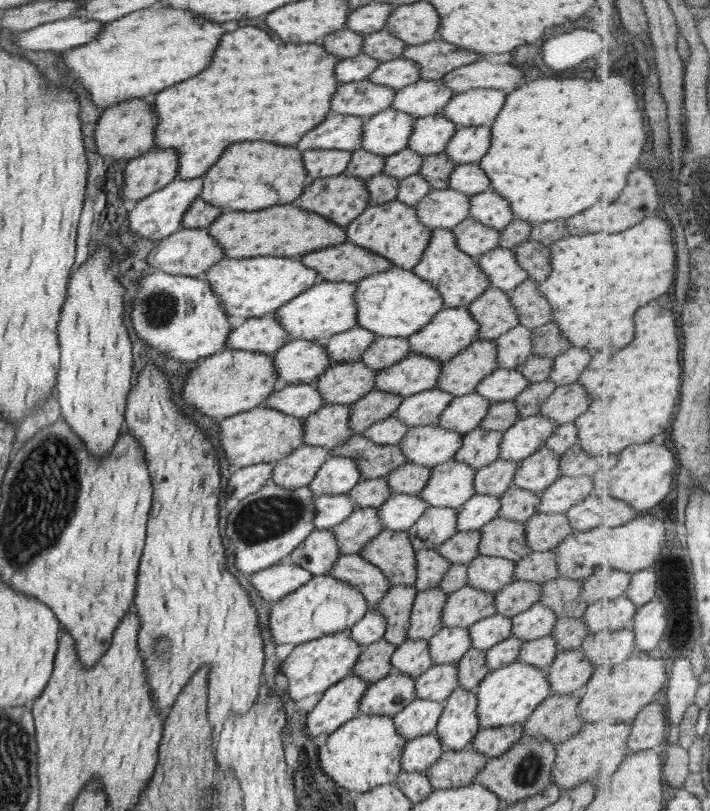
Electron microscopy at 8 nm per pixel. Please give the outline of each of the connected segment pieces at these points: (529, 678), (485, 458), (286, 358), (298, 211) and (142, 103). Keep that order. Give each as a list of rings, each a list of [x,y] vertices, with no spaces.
[[[516,661],[490,671],[474,689],[477,698],[477,717],[483,727],[500,727],[522,723],[551,693],[546,669]]]
[[[478,427],[464,435],[464,442],[453,460],[466,462],[477,471],[499,458],[502,438],[500,432]]]
[[[293,339],[277,350],[273,356],[274,367],[278,371],[277,375],[282,386],[314,383],[333,365],[330,357],[326,355],[324,341]]]
[[[297,204],[272,206],[258,212],[227,211],[207,228],[222,247],[224,258],[274,256],[292,258],[347,242],[344,226],[338,226],[320,214],[304,210]]]
[[[131,98],[116,106],[103,109],[93,132],[93,141],[96,143],[95,151],[104,158],[113,158],[120,163],[132,160],[155,148],[156,125],[157,116],[153,111],[153,103],[150,98]]]

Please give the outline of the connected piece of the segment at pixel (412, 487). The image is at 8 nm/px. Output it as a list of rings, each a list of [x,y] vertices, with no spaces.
[[[406,462],[389,472],[386,479],[392,493],[420,495],[430,478],[430,474],[432,474],[430,466]]]

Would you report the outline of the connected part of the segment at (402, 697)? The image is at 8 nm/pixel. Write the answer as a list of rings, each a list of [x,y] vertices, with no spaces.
[[[397,671],[390,672],[375,683],[368,684],[359,702],[359,714],[393,716],[414,699],[414,676]]]

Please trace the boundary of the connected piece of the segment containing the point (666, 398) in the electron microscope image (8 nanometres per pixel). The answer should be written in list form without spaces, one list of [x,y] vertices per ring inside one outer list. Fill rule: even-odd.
[[[644,306],[638,312],[638,342],[633,344],[618,354],[597,350],[577,380],[592,400],[590,408],[575,421],[578,445],[591,455],[622,454],[629,446],[652,442],[654,436],[675,426],[686,380],[684,333],[672,309]]]

